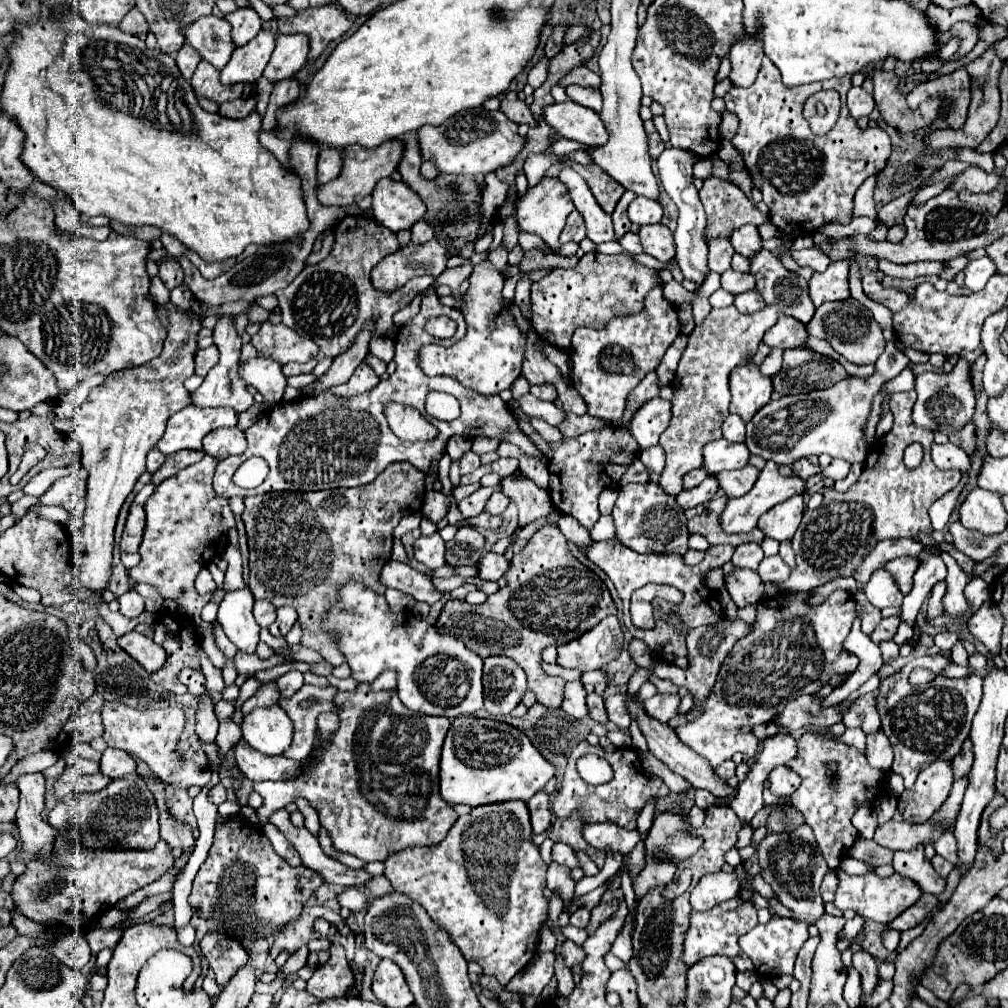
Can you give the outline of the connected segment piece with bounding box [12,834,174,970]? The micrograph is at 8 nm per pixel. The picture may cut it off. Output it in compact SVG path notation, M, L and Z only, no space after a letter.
M58 834L56 838L56 854L58 868L42 866L42 862L32 860L28 864L26 874L22 874L12 890L12 898L16 908L28 916L30 920L48 922L48 926L58 930L58 942L54 944L54 956L74 968L80 970L90 960L90 946L84 940L84 930L70 930L62 924L84 924L84 920L100 918L110 906L138 888L158 880L174 866L172 850L166 842L158 842L154 850L126 850L114 854L82 854L76 848L76 854L66 852L66 840Z

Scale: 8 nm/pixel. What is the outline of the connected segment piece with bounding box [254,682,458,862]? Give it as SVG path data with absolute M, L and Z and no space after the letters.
M368 682L358 684L358 688L356 688L354 692L338 692L338 694L336 694L336 704L342 708L340 714L338 714L338 716L340 716L340 728L338 728L338 732L336 732L334 738L332 738L332 746L324 750L320 762L312 768L310 778L304 776L304 774L300 774L298 778L286 780L286 782L254 782L254 790L264 798L262 806L256 810L256 812L258 812L258 822L260 822L262 826L268 824L270 816L272 816L278 808L284 808L286 804L294 802L294 798L302 796L302 798L306 798L306 800L316 808L316 812L318 812L318 816L320 816L320 824L330 832L336 850L348 852L348 854L352 854L352 856L356 856L356 858L360 858L360 860L364 860L364 862L374 862L374 860L380 860L380 862L382 862L388 852L398 852L398 850L402 850L402 848L406 848L406 846L430 846L430 844L442 842L442 838L446 838L450 826L452 826L452 824L456 822L456 818L458 818L458 814L456 814L456 812L444 802L444 798L440 796L440 776L438 776L438 772L440 772L442 742L444 742L446 732L448 732L448 728L450 728L450 720L448 720L448 718L440 718L440 716L414 714L412 710L406 710L406 706L402 706L402 702L400 702L396 690L372 692Z

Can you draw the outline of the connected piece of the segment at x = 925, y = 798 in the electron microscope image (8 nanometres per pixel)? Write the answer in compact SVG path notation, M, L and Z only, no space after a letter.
M934 762L922 770L916 784L898 798L898 810L906 822L926 822L948 798L952 788L952 770L948 762Z

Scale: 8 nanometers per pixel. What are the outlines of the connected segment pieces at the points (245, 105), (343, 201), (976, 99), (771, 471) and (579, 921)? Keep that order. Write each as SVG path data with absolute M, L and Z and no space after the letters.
M246 98L246 100L232 100L232 102L224 102L220 104L218 114L226 116L226 118L246 118L256 106L254 98Z
M402 140L384 142L382 146L378 146L378 150L362 150L360 146L350 146L350 150L342 150L342 158L346 158L346 166L342 168L342 174L334 182L328 182L326 186L318 186L318 198L322 198L322 202L326 204L336 204L336 206L356 204L372 194L380 178L390 178L392 172L398 170L402 156L404 156Z
M988 46L988 50L976 58L974 62L970 62L966 66L966 70L972 74L972 102L970 102L970 110L968 110L968 120L966 126L962 130L950 130L950 128L936 128L930 130L924 136L924 144L932 146L932 148L958 148L958 146L966 146L966 148L974 148L982 142L982 138L996 126L998 116L1000 116L1000 90L998 90L998 78L1000 78L1000 70L1002 70L1004 60L996 54L994 46Z
M766 462L764 470L760 472L760 476L758 476L758 480L756 480L756 484L754 484L754 488L752 488L748 494L744 494L742 498L728 500L726 510L724 510L724 514L722 514L722 528L724 528L728 534L750 532L750 530L756 526L758 518L760 518L764 512L768 512L768 510L774 508L776 504L780 504L780 502L792 498L794 494L802 494L804 488L806 488L806 480L796 478L796 476L782 476L782 474L778 472L778 464L776 464L776 462Z
M578 908L578 910L572 914L570 922L572 922L572 926L576 926L576 928L586 928L588 922L590 922L590 910Z

